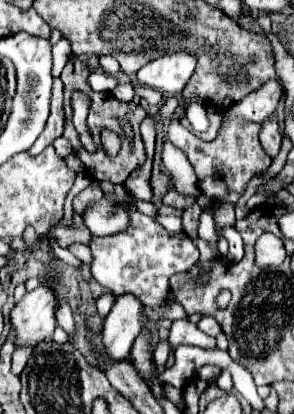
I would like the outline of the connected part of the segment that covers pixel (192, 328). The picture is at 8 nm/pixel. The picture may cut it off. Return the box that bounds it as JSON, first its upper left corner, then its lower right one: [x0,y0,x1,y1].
[169,317,215,351]

